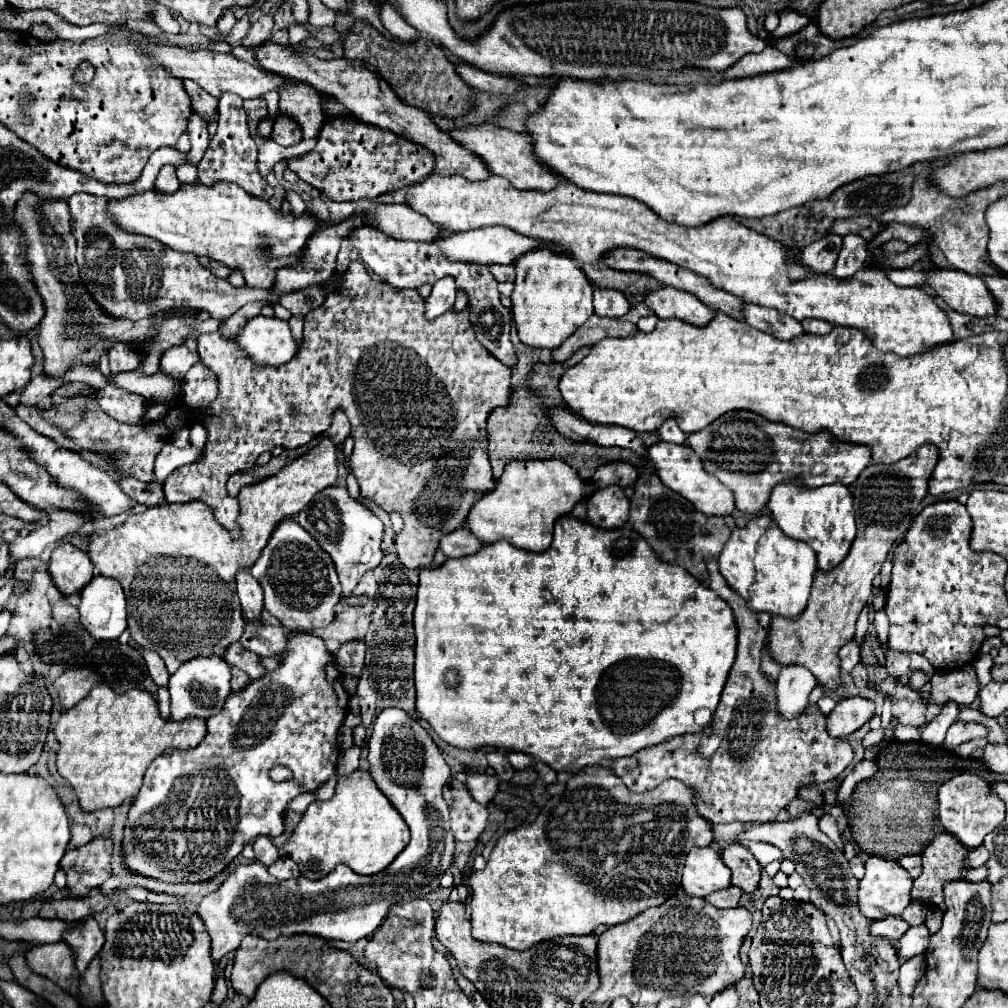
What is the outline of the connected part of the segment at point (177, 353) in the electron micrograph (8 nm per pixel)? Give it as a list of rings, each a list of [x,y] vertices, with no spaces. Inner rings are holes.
[[[185,345],[169,347],[161,357],[161,371],[173,379],[183,379],[199,359],[198,352],[189,351]]]

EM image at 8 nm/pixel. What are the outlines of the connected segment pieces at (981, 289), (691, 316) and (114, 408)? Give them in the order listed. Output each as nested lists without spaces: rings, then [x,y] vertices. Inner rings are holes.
[[[931,267],[925,271],[925,279],[951,309],[977,317],[995,315],[995,301],[979,277],[957,269]]]
[[[663,287],[659,291],[645,295],[643,303],[659,319],[681,319],[697,327],[703,327],[715,317],[715,311],[705,307],[705,303],[697,301],[697,297],[673,287]]]
[[[109,385],[101,391],[99,405],[105,413],[109,413],[113,419],[121,423],[139,423],[141,415],[145,415],[145,409],[149,407],[145,397],[139,397],[137,393],[129,393],[123,389],[117,389],[115,385]]]

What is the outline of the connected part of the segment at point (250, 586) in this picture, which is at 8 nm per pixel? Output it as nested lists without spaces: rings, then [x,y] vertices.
[[[249,569],[237,571],[237,593],[241,599],[243,615],[247,619],[259,619],[259,613],[263,607],[263,591],[257,579],[249,575]]]

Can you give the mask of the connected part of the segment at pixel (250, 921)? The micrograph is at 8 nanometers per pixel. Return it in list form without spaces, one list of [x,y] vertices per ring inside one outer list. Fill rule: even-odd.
[[[383,709],[375,723],[373,733],[369,737],[369,773],[377,787],[387,795],[387,799],[395,805],[395,809],[401,813],[405,823],[411,829],[411,841],[409,845],[395,857],[395,861],[381,873],[365,877],[357,875],[355,871],[347,869],[345,865],[339,865],[335,871],[325,875],[323,879],[307,879],[299,875],[297,879],[273,879],[269,875],[267,867],[259,861],[237,865],[237,869],[221,883],[217,891],[207,895],[199,903],[199,917],[205,923],[207,933],[211,935],[211,947],[213,947],[213,961],[221,961],[223,955],[235,951],[245,935],[261,935],[265,939],[277,939],[281,935],[295,935],[295,933],[309,933],[319,935],[323,939],[341,939],[341,941],[357,941],[361,937],[373,935],[383,919],[387,917],[389,909],[395,903],[405,903],[409,899],[421,899],[425,893],[431,893],[439,887],[441,875],[447,871],[447,867],[453,861],[453,845],[455,839],[449,829],[449,807],[443,801],[441,789],[445,781],[451,777],[449,765],[441,753],[441,749],[433,743],[429,733],[419,725],[415,717],[411,717],[407,711],[401,709]]]

